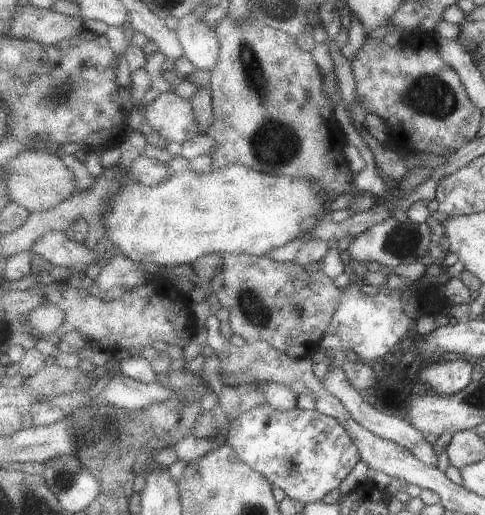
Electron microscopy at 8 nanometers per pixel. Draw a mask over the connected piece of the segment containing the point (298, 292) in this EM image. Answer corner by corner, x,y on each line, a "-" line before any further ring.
248,253
225,255
226,270
213,281
213,293
233,315
230,319
232,330
242,336
248,343
258,341
269,342
284,354
296,358
310,358
319,353
323,339
330,334
332,321
336,311
342,306
342,294
345,288
340,288
340,280
336,276
328,276
316,268
303,268
294,262
279,262
274,258
259,257

